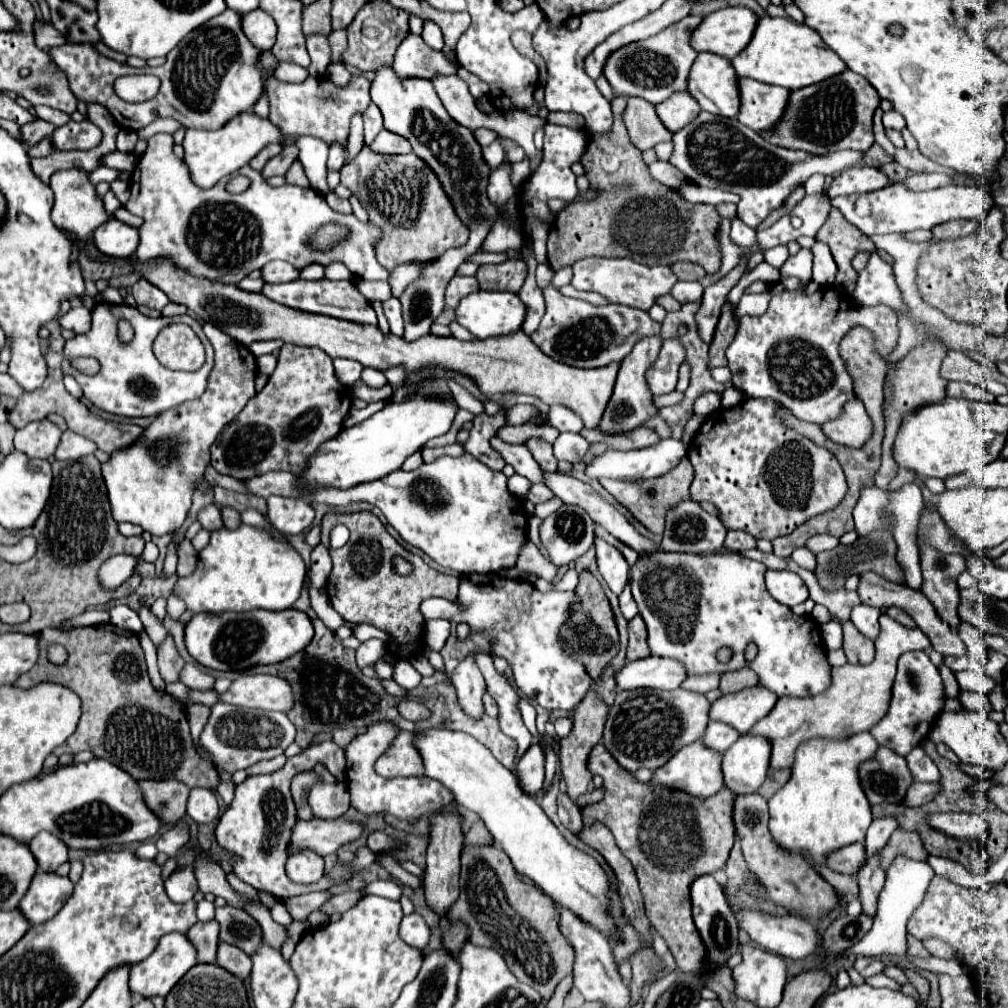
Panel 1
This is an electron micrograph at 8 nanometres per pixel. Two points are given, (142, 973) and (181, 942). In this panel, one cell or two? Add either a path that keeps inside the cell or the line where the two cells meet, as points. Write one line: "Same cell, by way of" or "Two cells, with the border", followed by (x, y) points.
Same cell, by way of (173, 968)

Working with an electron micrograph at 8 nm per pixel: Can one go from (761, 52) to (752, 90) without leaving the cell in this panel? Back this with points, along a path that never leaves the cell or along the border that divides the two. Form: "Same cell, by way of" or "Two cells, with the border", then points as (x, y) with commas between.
Two cells, with the border (739, 78), (752, 78), (762, 83), (779, 85), (789, 89), (791, 92)

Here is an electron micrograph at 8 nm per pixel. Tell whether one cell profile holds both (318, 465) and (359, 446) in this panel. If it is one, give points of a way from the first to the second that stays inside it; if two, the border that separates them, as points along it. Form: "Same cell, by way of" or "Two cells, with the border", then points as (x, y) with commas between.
Same cell, by way of (339, 458)

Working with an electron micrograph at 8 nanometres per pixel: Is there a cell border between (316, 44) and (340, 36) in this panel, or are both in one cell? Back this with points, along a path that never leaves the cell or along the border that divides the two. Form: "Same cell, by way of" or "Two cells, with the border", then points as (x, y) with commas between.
Two cells, with the border (328, 36), (329, 44), (331, 47), (332, 62)

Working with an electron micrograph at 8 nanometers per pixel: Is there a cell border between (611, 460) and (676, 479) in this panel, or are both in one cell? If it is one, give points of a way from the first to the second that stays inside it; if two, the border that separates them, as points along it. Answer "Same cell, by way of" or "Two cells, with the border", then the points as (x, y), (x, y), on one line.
Two cells, with the border (599, 480), (610, 478), (622, 481), (641, 481), (661, 477), (675, 469), (682, 459), (687, 458)

